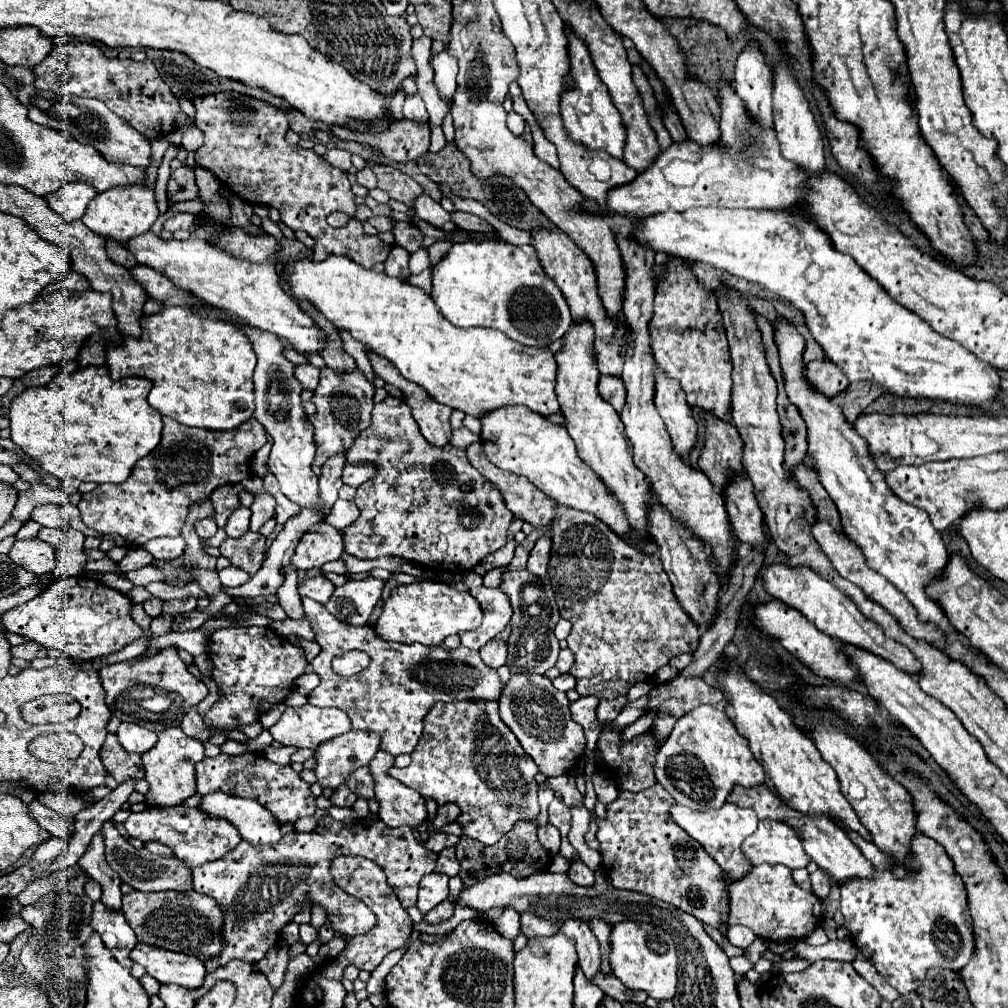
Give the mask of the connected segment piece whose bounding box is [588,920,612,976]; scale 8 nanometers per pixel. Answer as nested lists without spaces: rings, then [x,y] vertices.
[[[588,920],[588,926],[592,928],[592,934],[596,936],[600,950],[602,950],[600,972],[608,976],[608,974],[612,974],[612,968],[608,968],[608,936],[612,932],[612,924],[604,924],[604,920]]]

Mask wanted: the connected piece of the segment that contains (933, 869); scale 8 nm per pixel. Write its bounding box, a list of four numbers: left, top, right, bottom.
[840,832,974,994]

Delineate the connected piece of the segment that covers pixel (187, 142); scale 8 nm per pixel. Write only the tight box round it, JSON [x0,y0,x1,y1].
[180,122,204,152]

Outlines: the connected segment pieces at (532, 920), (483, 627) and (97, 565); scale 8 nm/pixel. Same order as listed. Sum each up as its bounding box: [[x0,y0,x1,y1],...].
[[520,912,560,938],[460,586,512,650],[85,558,126,575]]

